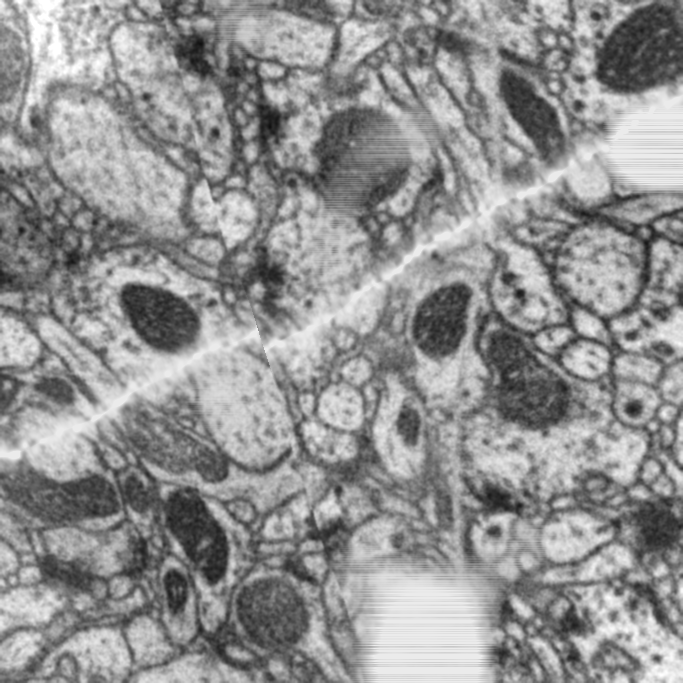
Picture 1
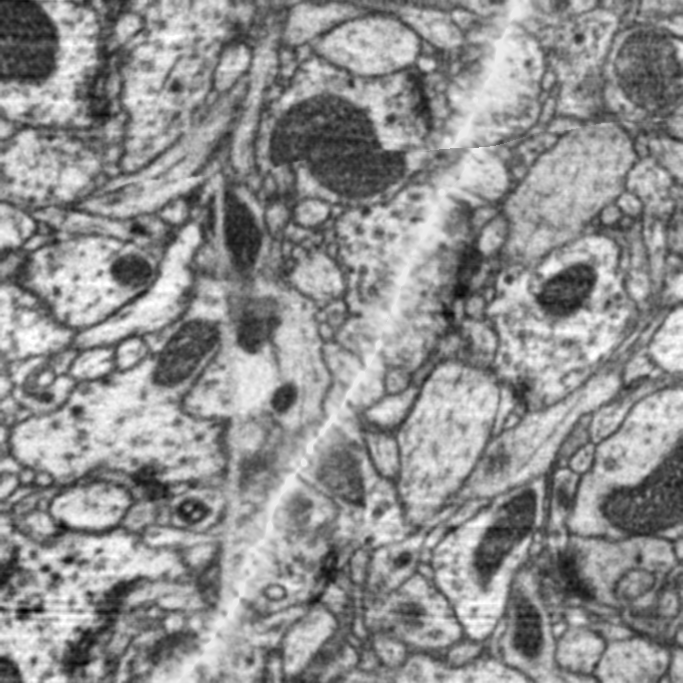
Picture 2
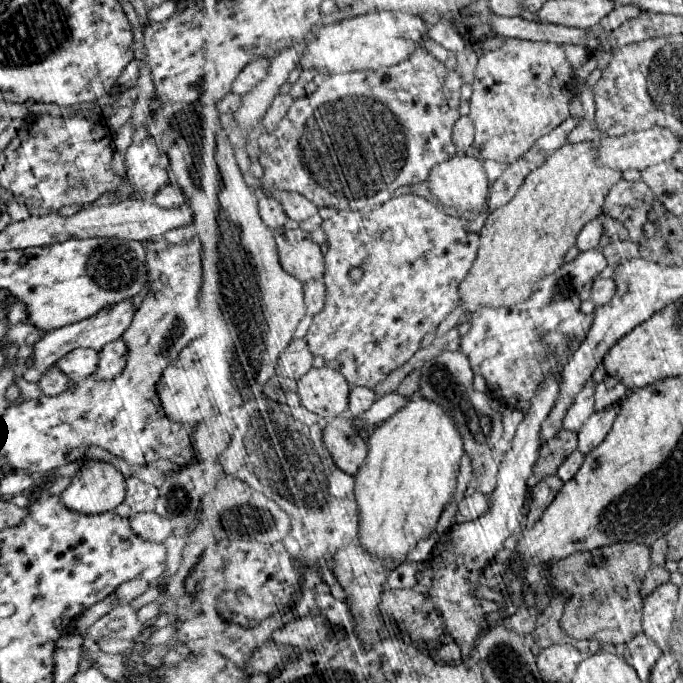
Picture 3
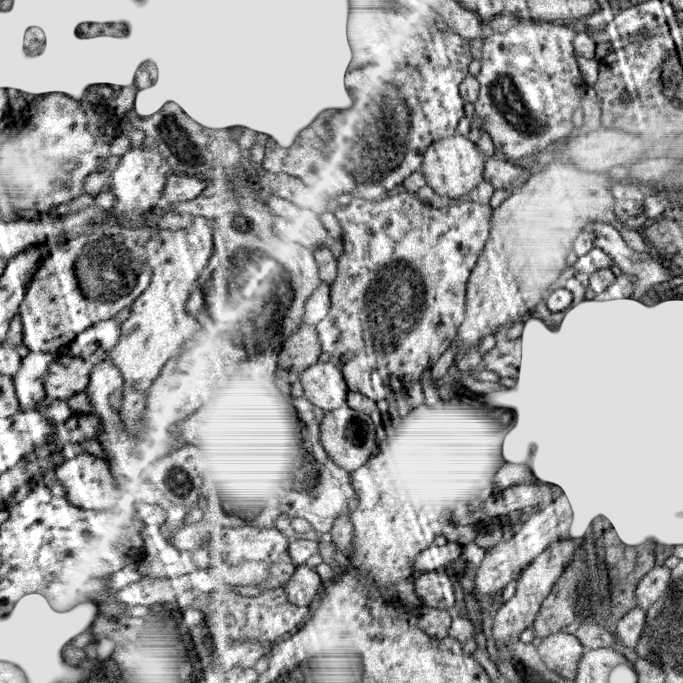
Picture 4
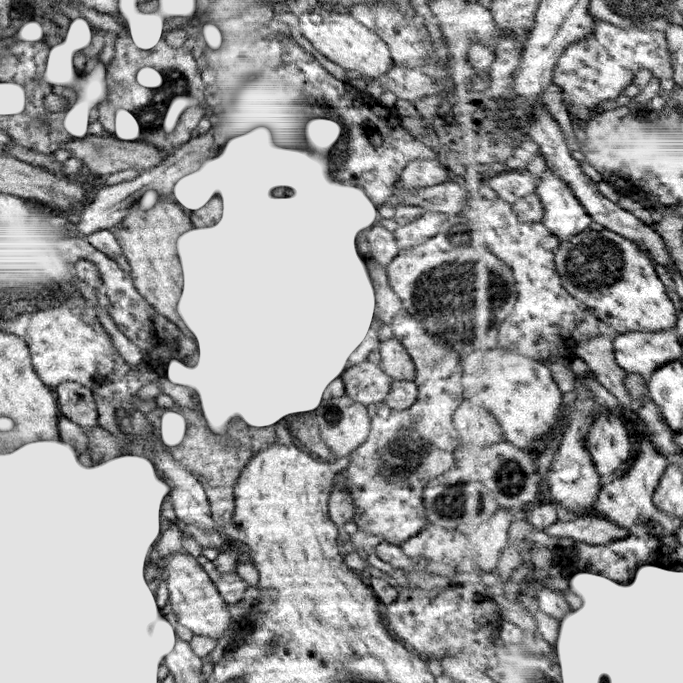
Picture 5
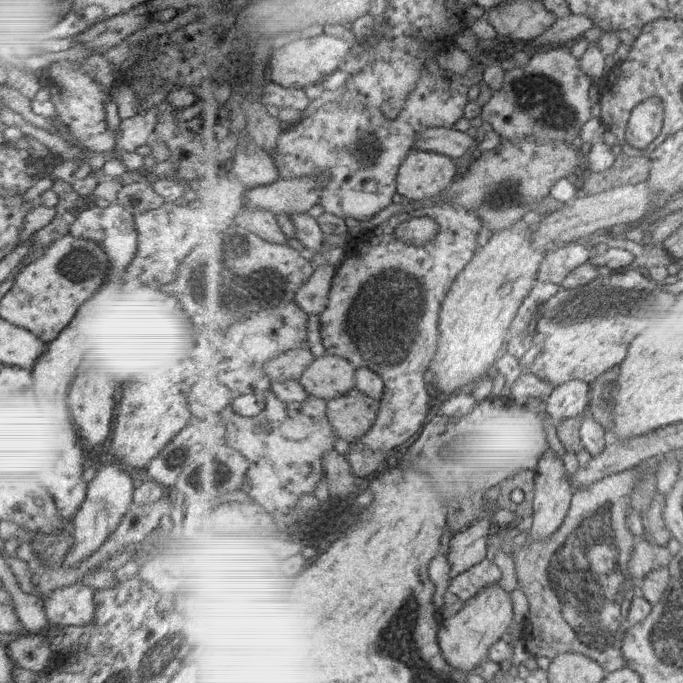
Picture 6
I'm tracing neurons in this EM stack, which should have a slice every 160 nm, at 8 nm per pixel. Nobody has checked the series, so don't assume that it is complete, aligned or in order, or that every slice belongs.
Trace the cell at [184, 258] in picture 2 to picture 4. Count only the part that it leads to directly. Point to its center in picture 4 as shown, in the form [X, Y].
[96, 343]

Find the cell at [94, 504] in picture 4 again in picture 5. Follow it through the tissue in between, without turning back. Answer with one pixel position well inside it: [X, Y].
[608, 439]

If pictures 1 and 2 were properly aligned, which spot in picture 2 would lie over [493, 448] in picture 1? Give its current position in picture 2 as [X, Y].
[193, 441]

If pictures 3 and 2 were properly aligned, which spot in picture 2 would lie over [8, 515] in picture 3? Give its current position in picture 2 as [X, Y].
[13, 517]

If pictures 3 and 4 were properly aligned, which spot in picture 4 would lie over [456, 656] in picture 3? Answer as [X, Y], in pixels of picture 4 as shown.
[455, 636]

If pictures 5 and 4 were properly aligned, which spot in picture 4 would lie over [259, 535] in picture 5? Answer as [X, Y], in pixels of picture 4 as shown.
[421, 536]

